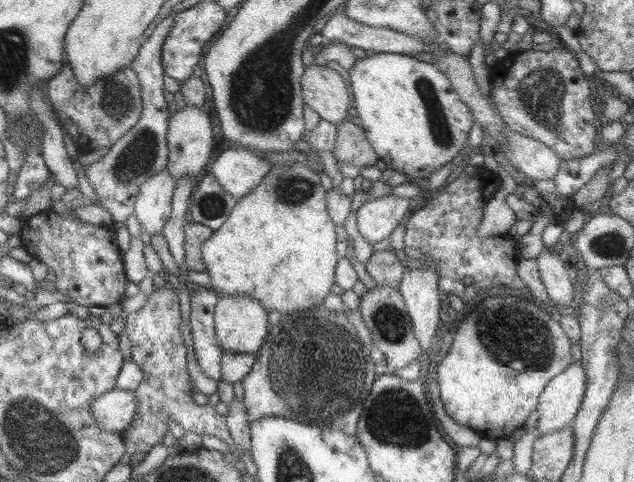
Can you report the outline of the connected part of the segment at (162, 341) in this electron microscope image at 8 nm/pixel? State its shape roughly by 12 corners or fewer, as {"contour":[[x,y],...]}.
{"contour":[[174,283],[123,320],[142,380],[125,452],[167,421],[233,446],[224,413],[196,405]]}

